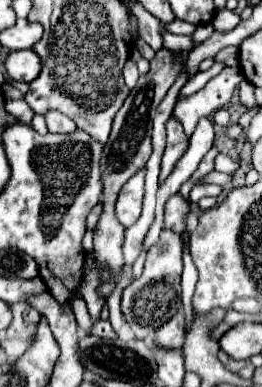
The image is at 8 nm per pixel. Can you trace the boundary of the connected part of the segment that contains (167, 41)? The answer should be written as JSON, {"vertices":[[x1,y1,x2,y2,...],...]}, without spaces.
{"vertices":[[161,27,163,31,163,47,169,51,181,51,181,49,191,49,193,47,193,39,185,37,185,35,173,35,169,31,165,31,165,27]]}

